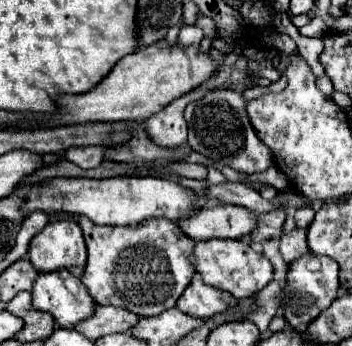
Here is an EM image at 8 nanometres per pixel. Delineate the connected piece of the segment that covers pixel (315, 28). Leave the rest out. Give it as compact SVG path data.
M312 18L310 24L300 28L302 36L312 36L312 38L324 38L324 34L328 32L328 26L320 20L320 18Z

